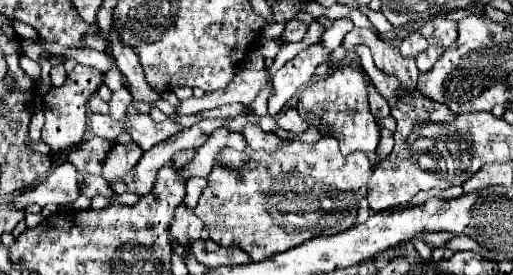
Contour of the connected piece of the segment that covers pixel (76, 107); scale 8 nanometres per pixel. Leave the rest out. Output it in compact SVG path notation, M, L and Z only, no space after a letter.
M75 65L75 69L69 73L67 83L61 87L53 87L45 97L45 125L41 131L43 143L51 147L51 159L59 159L67 153L67 149L73 149L83 141L83 135L87 131L87 99L103 85L105 77L95 67Z

